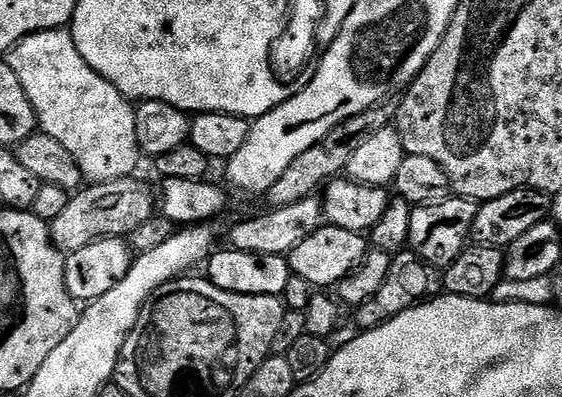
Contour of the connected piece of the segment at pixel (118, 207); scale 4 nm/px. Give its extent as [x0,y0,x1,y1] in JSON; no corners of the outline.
[50,176,157,254]

